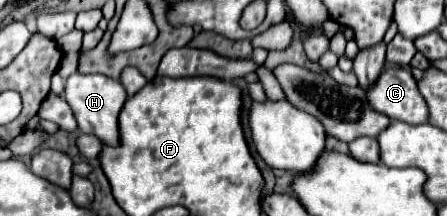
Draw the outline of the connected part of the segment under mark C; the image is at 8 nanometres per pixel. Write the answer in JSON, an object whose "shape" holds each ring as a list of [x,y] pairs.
{"shape":[[[386,67],[376,83],[366,89],[370,107],[394,121],[410,125],[428,121],[428,107],[416,89],[416,81],[406,67]]]}

